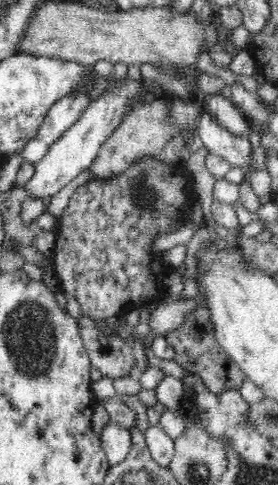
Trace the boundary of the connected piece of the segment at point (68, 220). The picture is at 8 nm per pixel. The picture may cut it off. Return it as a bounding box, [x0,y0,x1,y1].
[53,159,199,319]

